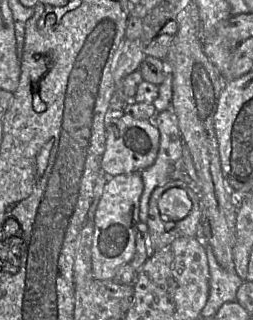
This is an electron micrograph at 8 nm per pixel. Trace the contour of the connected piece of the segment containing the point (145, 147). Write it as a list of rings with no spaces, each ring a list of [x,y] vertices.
[[[130,115],[105,116],[106,144],[101,160],[102,170],[109,176],[141,172],[150,167],[158,154],[160,133],[151,120],[135,119]]]

